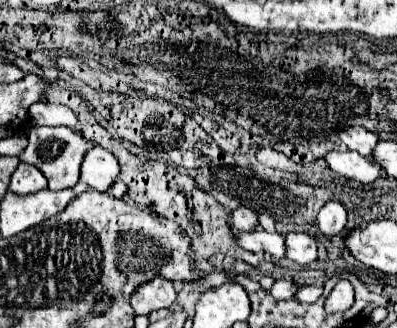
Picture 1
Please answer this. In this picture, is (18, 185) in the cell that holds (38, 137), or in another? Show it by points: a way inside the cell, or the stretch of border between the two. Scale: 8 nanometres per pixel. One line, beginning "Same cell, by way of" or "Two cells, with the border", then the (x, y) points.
Two cells, with the border (20, 162), (32, 164), (33, 166), (36, 166), (39, 170), (41, 170), (43, 176), (45, 176), (45, 178), (48, 180), (48, 189)

